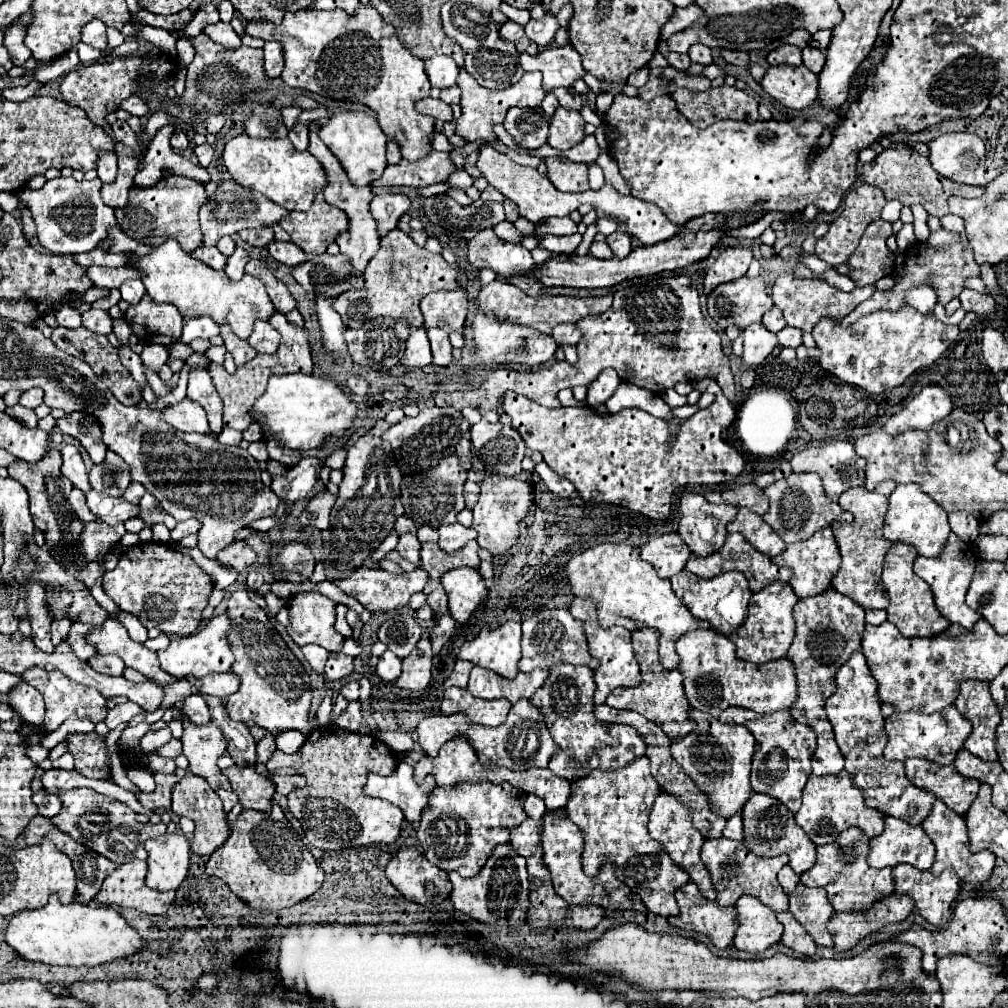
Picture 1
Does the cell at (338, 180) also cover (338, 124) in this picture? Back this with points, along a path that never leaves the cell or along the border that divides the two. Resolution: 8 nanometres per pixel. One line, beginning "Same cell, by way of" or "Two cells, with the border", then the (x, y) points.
Two cells, with the border (320, 126), (318, 136), (333, 152), (333, 155), (339, 159), (351, 183), (355, 187), (372, 186)

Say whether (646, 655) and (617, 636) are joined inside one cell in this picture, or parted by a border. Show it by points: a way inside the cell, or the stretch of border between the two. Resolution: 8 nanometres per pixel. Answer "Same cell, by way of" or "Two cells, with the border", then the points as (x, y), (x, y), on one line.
Two cells, with the border (605, 704), (607, 697), (615, 689), (625, 687), (635, 688), (641, 684), (642, 679), (639, 662), (635, 657), (635, 652), (632, 646), (632, 632)

